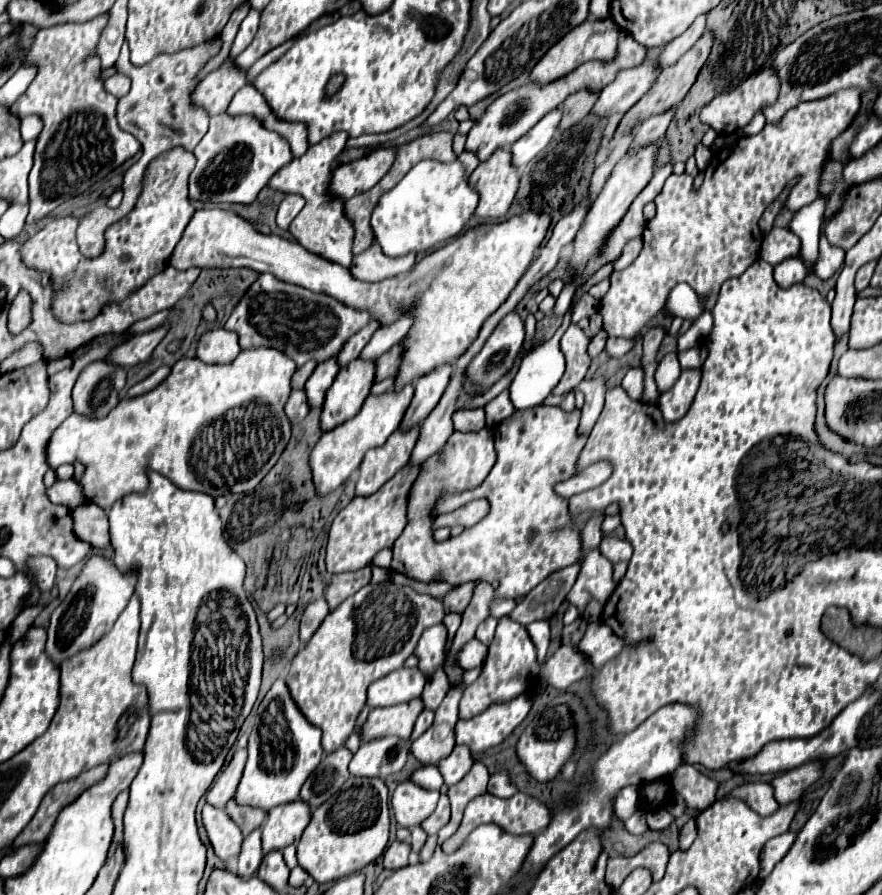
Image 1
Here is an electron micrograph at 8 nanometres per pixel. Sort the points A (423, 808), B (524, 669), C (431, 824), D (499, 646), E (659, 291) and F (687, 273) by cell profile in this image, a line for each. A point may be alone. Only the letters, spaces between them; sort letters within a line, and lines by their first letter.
A
B D
C
E F

